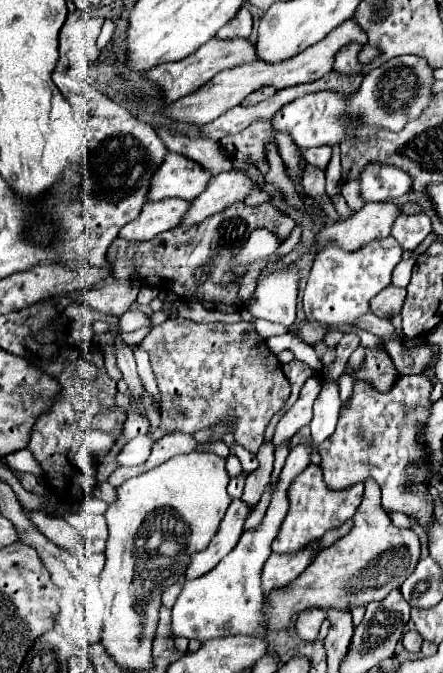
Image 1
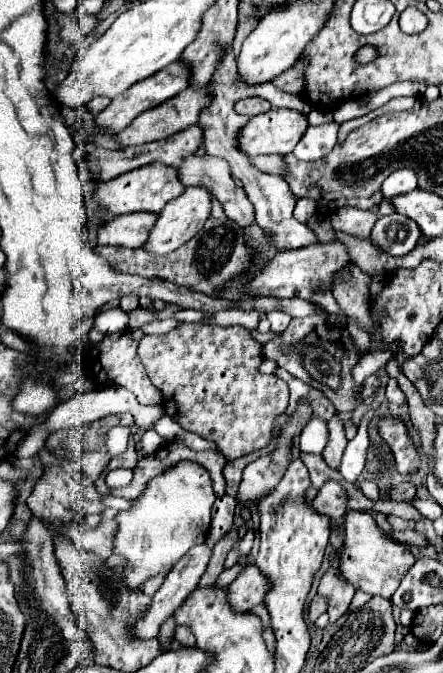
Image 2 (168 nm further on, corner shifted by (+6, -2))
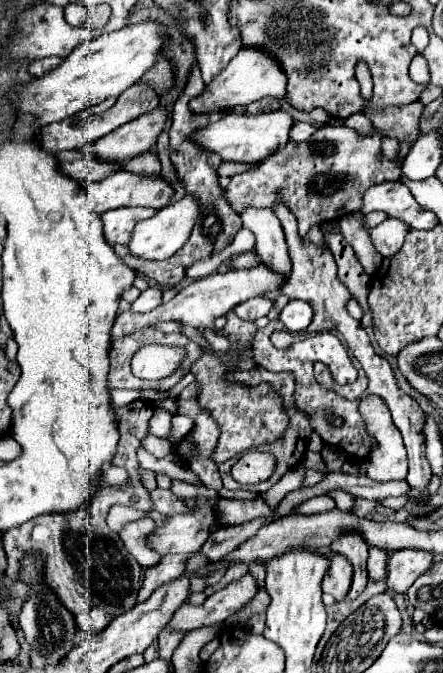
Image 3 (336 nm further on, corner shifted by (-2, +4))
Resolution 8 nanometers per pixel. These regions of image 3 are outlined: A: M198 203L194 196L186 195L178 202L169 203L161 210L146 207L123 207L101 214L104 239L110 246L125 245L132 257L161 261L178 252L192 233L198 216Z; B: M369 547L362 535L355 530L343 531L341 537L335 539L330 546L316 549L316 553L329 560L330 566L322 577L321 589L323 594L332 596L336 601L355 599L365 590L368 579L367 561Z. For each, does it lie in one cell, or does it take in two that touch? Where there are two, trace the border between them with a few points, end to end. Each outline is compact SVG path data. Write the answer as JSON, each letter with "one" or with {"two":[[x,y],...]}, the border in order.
{"A":{"two":[[157,210],[150,217],[141,219],[133,227],[125,244]]},"B":{"two":[[330,545],[349,562],[353,571],[350,587],[346,592],[347,598]]}}

